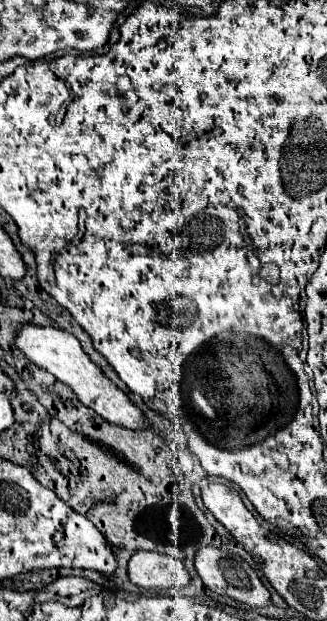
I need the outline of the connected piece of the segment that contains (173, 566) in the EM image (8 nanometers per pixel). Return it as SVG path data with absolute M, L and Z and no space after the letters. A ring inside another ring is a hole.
M137 551L131 557L129 579L145 589L181 589L191 583L181 559L153 551Z

